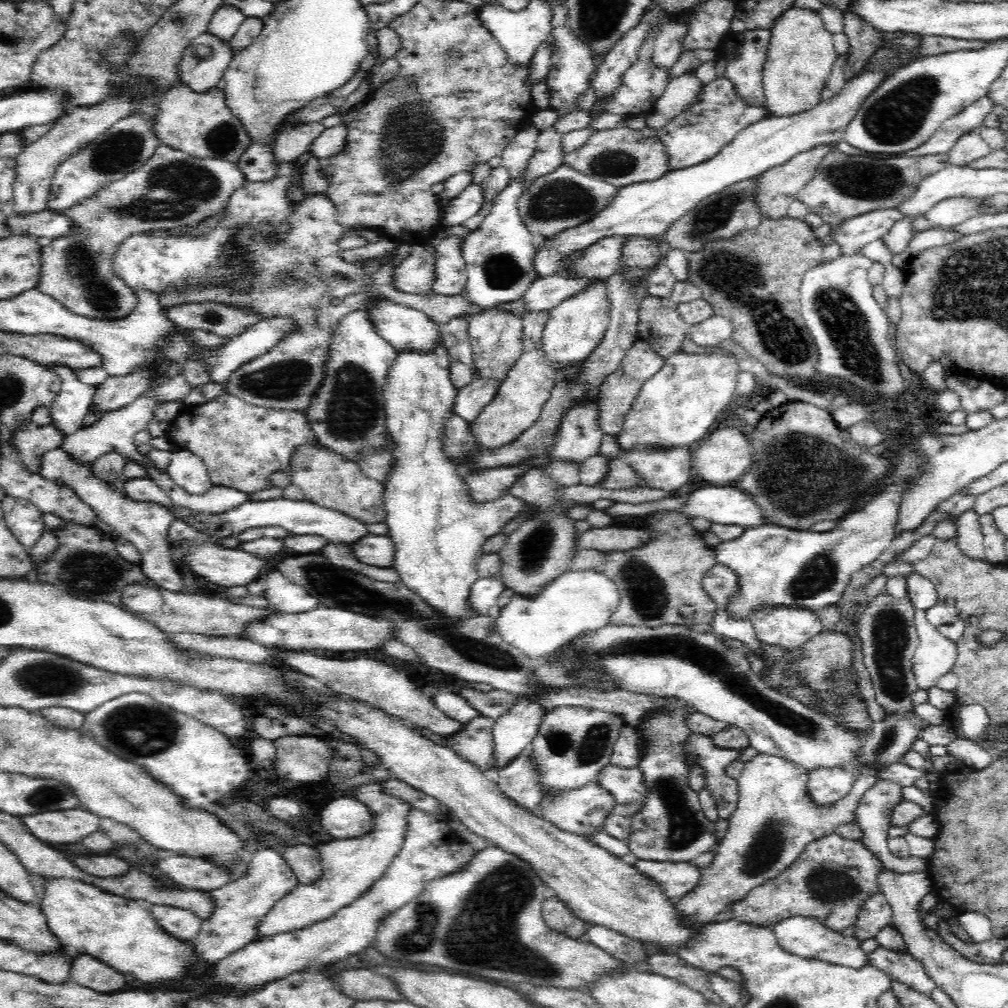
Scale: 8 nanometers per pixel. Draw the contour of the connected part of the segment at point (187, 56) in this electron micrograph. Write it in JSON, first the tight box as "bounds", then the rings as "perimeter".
{"bounds":[180,32,235,91],"perimeter":[[[210,32],[193,38],[182,58],[180,80],[194,90],[207,91],[221,85],[235,51],[229,41]]]}

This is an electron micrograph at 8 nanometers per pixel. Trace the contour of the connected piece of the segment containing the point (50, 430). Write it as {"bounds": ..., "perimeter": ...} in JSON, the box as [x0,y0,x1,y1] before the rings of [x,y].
{"bounds":[11,419,67,474],"perimeter":[[[30,419],[13,430],[11,441],[18,449],[24,468],[30,474],[39,474],[42,453],[61,448],[67,435],[52,423],[38,425]]]}

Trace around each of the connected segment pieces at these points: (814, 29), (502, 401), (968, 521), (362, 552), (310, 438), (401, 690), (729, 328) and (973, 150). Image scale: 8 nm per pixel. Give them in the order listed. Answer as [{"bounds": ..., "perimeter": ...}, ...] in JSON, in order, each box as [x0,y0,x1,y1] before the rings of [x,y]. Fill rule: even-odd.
[{"bounds":[763,7,838,118],"perimeter":[[[794,7],[776,20],[772,27],[773,38],[770,40],[769,57],[763,66],[763,85],[766,98],[767,116],[774,118],[788,118],[796,114],[812,110],[824,99],[823,90],[826,88],[833,64],[838,59],[834,45],[832,45],[832,34],[828,34],[818,13],[812,10],[795,9]]]},{"bounds":[471,348,557,450],"perimeter":[[[538,348],[532,352],[523,352],[514,368],[502,379],[502,386],[498,390],[498,396],[478,415],[471,423],[472,434],[479,445],[487,450],[500,450],[502,446],[508,446],[522,434],[528,431],[540,418],[546,402],[550,400],[555,387],[557,377],[548,368],[542,353]]]},{"bounds":[956,509,990,562],"perimeter":[[[972,509],[964,511],[956,520],[956,540],[958,548],[968,558],[978,562],[990,562],[983,545],[983,534],[979,518]]]},{"bounds":[351,534,396,568],"perimeter":[[[366,534],[358,542],[351,545],[360,562],[370,566],[390,568],[396,554],[396,545],[389,534],[373,535]]]},{"bounds":[169,392,319,494],"perimeter":[[[229,392],[200,405],[185,406],[174,420],[169,436],[176,446],[189,448],[202,458],[213,485],[229,486],[250,494],[274,487],[274,482],[270,482],[274,472],[282,472],[290,467],[299,448],[319,446],[318,437],[305,414],[251,405]]]},{"bounds":[266,646,463,734],"perimeter":[[[266,646],[266,651],[270,651],[270,661],[268,661],[270,665],[284,666],[284,668],[292,668],[296,672],[308,674],[308,676],[320,680],[337,694],[344,695],[350,700],[360,701],[371,708],[378,708],[389,715],[402,717],[406,721],[426,727],[435,733],[450,734],[463,725],[454,718],[446,716],[435,705],[433,698],[420,691],[420,688],[410,680],[408,674],[396,670],[394,666],[382,664],[380,660],[322,658],[322,656],[316,656],[310,652],[302,652],[302,650],[290,652],[284,646]]]},{"bounds":[689,316,733,348],"perimeter":[[[721,316],[708,318],[706,322],[689,327],[689,332],[694,344],[702,346],[702,348],[716,348],[724,342],[733,340],[733,326]]]},{"bounds":[948,126,996,167],"perimeter":[[[978,126],[965,130],[948,154],[951,165],[964,167],[974,160],[980,160],[980,158],[996,154],[996,149],[984,141],[980,126]]]}]

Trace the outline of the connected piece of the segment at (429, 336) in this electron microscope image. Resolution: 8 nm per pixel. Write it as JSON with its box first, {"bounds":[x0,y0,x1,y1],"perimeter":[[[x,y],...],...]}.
{"bounds":[370,301,445,356],"perimeter":[[[382,301],[376,308],[370,309],[374,313],[374,322],[377,323],[385,344],[392,345],[401,354],[419,354],[430,356],[438,354],[438,350],[445,348],[442,338],[441,325],[434,322],[425,312],[413,308]]]}

